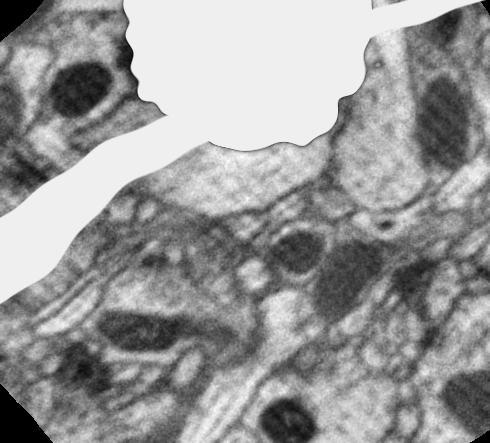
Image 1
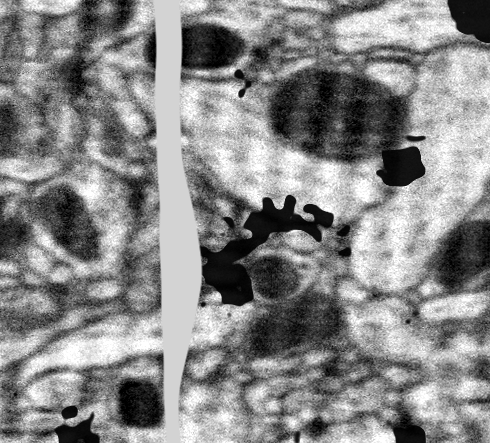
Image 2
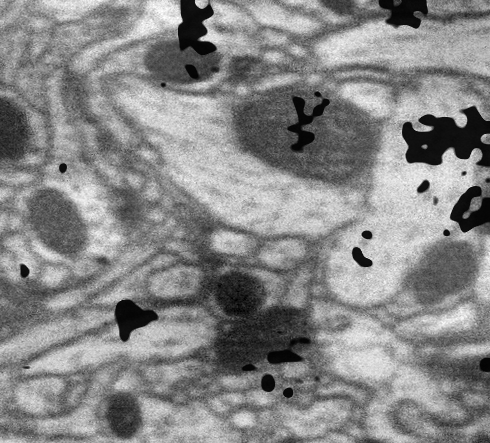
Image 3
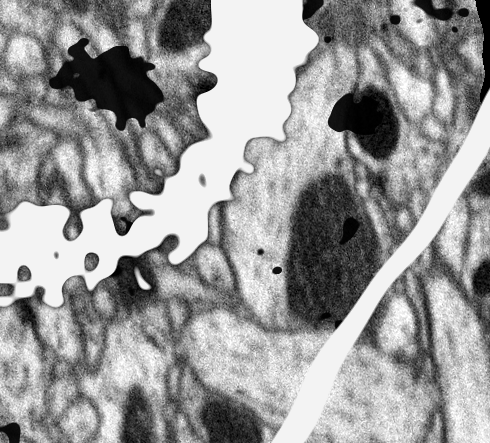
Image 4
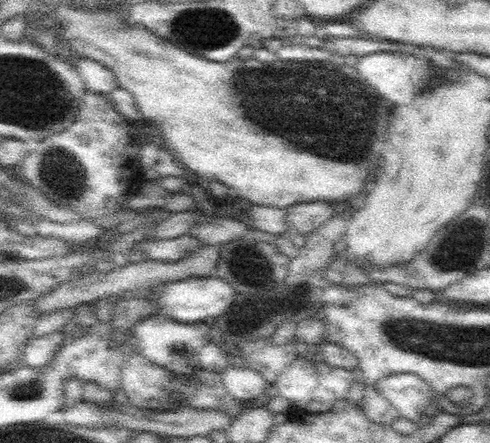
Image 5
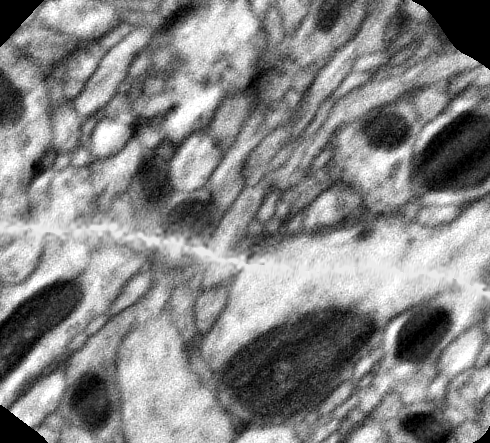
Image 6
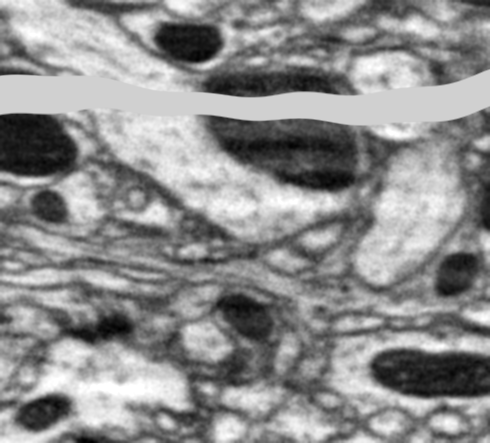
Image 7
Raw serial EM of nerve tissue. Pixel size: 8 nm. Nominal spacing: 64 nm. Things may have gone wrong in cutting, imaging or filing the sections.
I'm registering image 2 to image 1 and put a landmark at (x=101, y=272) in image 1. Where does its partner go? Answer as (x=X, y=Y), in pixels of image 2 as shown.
(x=89, y=152)

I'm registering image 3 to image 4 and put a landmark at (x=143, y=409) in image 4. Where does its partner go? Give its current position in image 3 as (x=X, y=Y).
(x=407, y=354)

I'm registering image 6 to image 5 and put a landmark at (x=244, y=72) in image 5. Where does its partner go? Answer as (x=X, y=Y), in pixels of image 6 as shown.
(x=363, y=337)

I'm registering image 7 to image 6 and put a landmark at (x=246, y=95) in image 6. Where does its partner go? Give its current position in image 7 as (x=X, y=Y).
(x=111, y=335)

